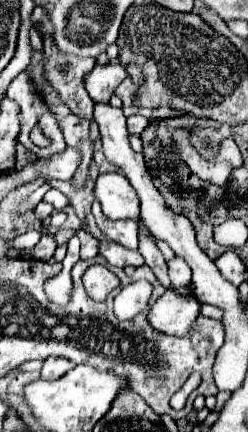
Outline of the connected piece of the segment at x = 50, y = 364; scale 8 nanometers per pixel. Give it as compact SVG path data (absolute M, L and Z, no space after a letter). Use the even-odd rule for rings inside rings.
M48 358L42 366L42 378L44 380L58 380L62 378L66 372L70 372L74 368L74 364L70 360L64 358Z

